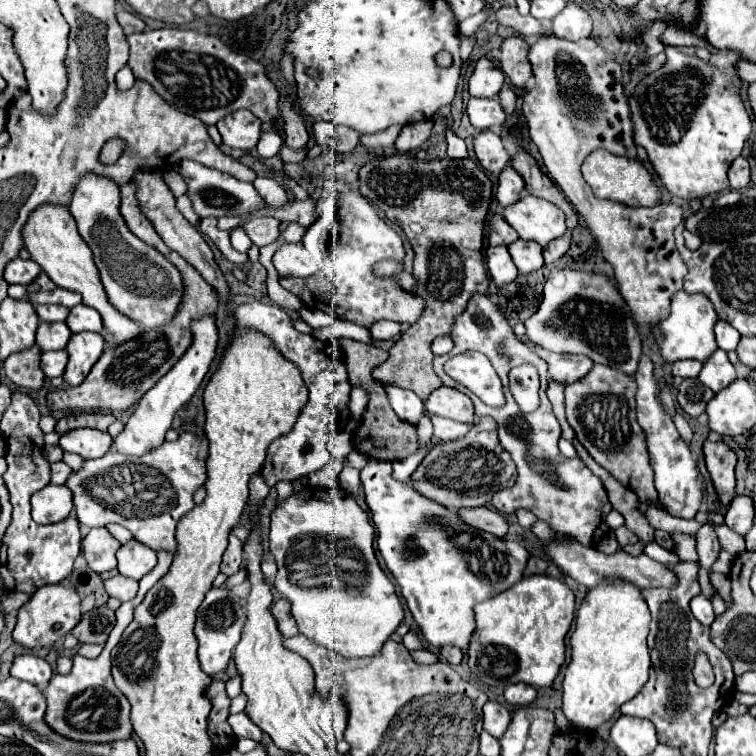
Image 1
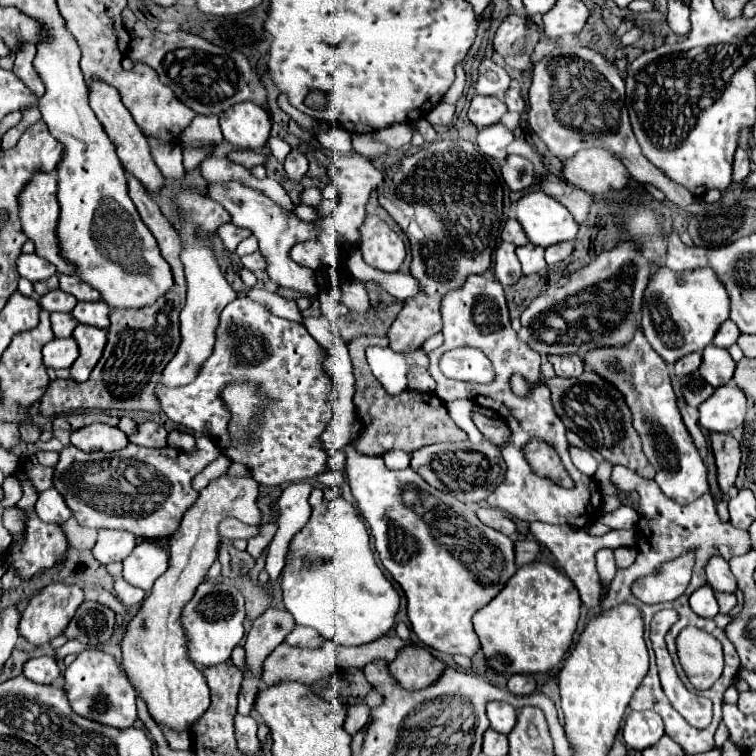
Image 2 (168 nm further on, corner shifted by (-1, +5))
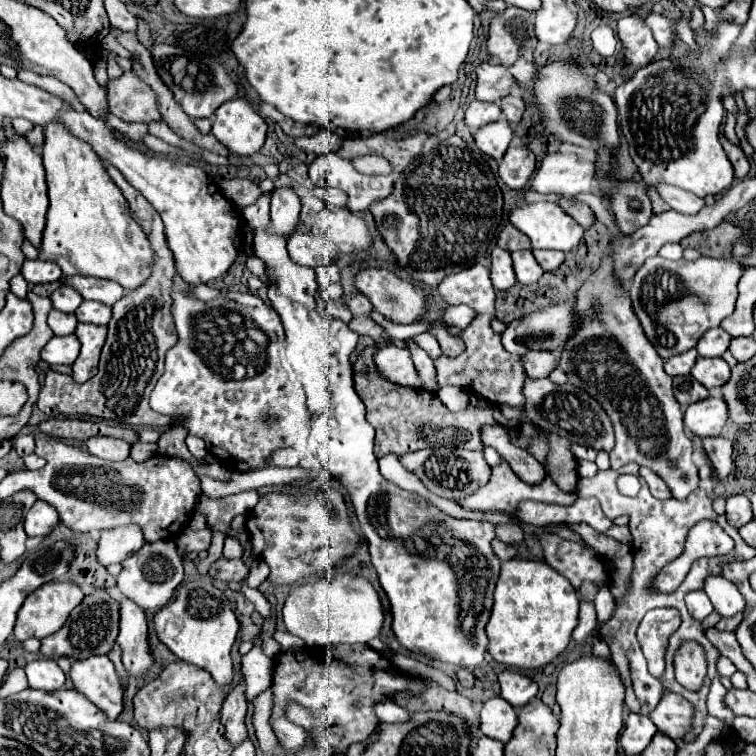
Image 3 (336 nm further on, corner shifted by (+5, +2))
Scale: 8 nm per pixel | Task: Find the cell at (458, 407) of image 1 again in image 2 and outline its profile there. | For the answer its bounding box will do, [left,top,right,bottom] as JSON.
[471,405,509,447]

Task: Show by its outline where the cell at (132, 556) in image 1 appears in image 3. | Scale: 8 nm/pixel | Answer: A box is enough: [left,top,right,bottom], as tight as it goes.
[117,540,183,610]

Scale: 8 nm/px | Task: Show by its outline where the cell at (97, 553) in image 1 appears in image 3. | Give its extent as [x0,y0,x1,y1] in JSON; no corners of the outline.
[97,524,145,566]

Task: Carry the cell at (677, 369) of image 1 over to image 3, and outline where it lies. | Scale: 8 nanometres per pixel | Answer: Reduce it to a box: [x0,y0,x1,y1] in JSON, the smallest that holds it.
[665,348,699,376]

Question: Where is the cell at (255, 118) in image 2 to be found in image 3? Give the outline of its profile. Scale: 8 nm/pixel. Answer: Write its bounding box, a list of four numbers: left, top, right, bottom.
[211,98,267,156]

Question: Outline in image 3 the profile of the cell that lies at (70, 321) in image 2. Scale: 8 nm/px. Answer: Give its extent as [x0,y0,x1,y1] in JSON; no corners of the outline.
[47,308,77,336]

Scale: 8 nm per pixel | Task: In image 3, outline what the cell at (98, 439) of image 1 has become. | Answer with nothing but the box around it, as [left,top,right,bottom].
[87,436,131,462]

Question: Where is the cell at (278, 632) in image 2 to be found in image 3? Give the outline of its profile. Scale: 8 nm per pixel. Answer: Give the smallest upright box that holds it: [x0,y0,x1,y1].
[221,684,247,748]

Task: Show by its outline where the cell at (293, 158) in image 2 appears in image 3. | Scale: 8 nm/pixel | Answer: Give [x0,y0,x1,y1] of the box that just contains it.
[267,188,299,238]

